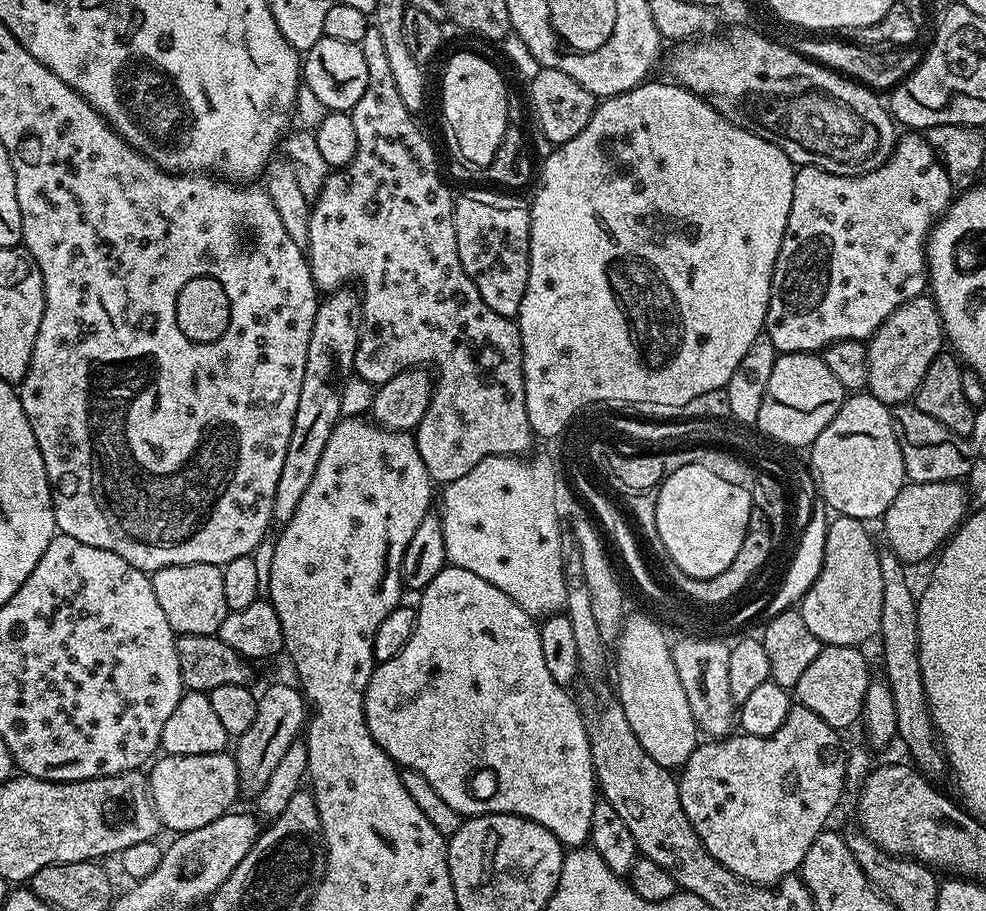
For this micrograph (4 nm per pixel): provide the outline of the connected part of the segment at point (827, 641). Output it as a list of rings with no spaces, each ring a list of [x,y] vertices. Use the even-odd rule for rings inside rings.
[[[837,515],[829,519],[826,530],[825,557],[818,578],[810,586],[798,604],[798,610],[806,627],[818,638],[821,645],[827,646],[859,646],[880,630],[879,619],[882,618],[882,575],[879,566],[878,545],[872,541],[868,533],[869,525],[863,520],[855,520],[849,516]]]

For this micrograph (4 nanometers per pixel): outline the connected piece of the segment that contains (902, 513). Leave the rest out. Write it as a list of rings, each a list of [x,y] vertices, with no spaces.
[[[954,480],[905,483],[898,498],[890,502],[882,517],[884,536],[888,539],[887,547],[908,566],[920,564],[923,560],[931,561],[956,535],[957,528],[964,523],[969,512],[970,492],[963,483]]]

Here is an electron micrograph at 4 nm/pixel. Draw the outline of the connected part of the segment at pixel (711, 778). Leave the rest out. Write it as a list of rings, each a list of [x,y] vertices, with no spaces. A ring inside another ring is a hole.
[[[796,702],[793,703],[792,709],[786,714],[786,722],[782,722],[782,726],[778,726],[778,730],[774,730],[774,734],[769,736],[732,734],[727,738],[712,738],[707,742],[697,743],[695,750],[692,751],[690,758],[679,773],[678,783],[682,810],[685,811],[686,818],[690,820],[690,825],[697,832],[698,838],[707,852],[720,862],[722,866],[726,866],[726,870],[730,870],[735,876],[751,884],[771,886],[793,875],[806,858],[806,850],[810,850],[814,838],[818,838],[818,834],[825,831],[827,824],[824,823],[831,818],[832,811],[835,810],[836,803],[840,800],[840,794],[844,788],[846,789],[846,777],[844,774],[846,756],[843,751],[840,753],[840,736],[841,733],[826,722],[822,722],[822,718],[818,718],[818,714],[814,714],[814,710],[806,710],[806,706]]]

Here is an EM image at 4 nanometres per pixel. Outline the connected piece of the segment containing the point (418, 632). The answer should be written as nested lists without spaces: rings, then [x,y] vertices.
[[[446,566],[422,589],[419,596],[420,604],[417,603],[415,605],[416,625],[414,626],[414,634],[410,634],[410,642],[406,642],[406,646],[402,646],[402,650],[394,658],[377,663],[372,669],[372,677],[364,695],[364,713],[366,714],[366,722],[374,742],[378,746],[382,746],[382,750],[386,755],[401,769],[409,768],[418,774],[422,774],[422,778],[426,778],[426,782],[430,782],[430,786],[434,786],[434,790],[438,790],[439,796],[448,805],[454,806],[454,810],[458,810],[461,817],[489,816],[492,812],[521,816],[527,820],[538,822],[538,826],[546,826],[546,830],[550,830],[550,834],[554,834],[554,838],[558,838],[558,842],[564,845],[565,849],[571,850],[587,845],[590,840],[590,818],[594,818],[594,806],[598,799],[596,767],[592,764],[591,746],[588,741],[586,726],[583,725],[583,716],[577,704],[577,697],[573,693],[568,693],[569,689],[565,685],[554,682],[554,677],[550,675],[550,670],[546,667],[546,662],[542,655],[542,638],[540,637],[537,621],[530,614],[526,614],[526,610],[522,610],[522,606],[518,606],[518,602],[514,602],[514,598],[502,594],[502,590],[498,590],[498,586],[490,586],[490,582],[486,582],[486,578],[478,578],[478,574],[470,574],[470,570],[462,570],[461,568]]]

